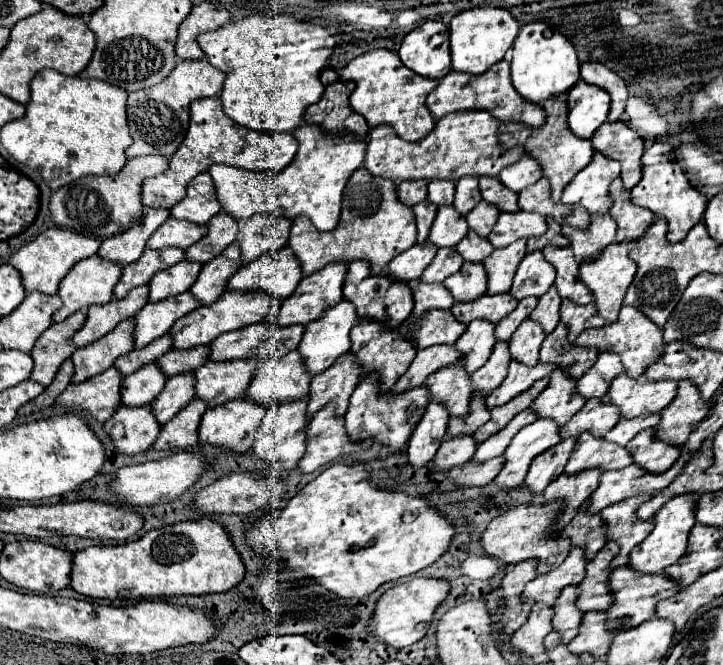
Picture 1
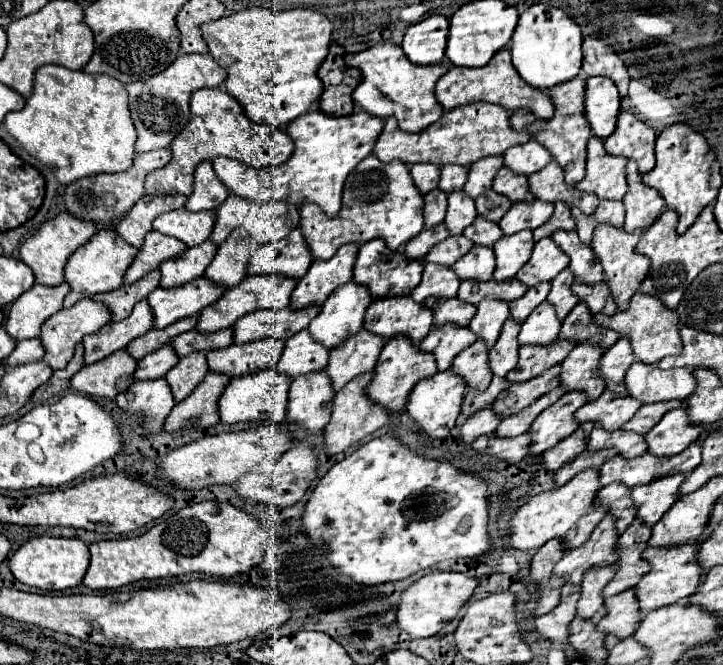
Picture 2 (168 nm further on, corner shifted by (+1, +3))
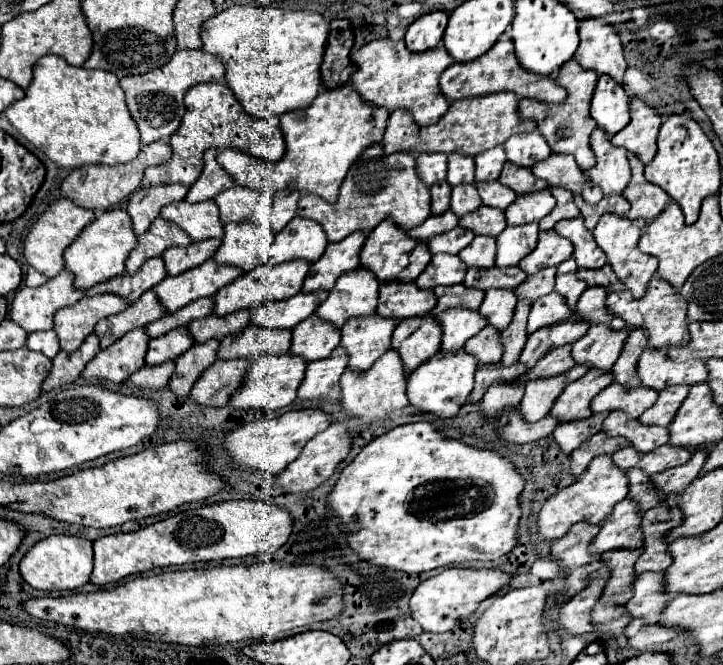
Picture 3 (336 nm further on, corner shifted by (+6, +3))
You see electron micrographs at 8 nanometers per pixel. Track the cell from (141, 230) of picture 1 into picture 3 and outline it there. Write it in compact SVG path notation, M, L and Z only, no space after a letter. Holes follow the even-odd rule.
M162 185L162 187L148 187L148 189L138 189L136 193L132 193L130 201L128 201L128 213L134 221L134 231L136 235L142 235L150 223L152 217L158 217L162 207L170 205L172 201L180 201L186 197L188 193L188 185Z

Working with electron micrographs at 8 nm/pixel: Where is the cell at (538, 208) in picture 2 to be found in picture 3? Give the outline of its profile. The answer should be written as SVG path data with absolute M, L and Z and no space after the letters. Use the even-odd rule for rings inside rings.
M548 189L528 193L528 195L518 195L516 201L506 209L506 221L508 221L508 225L540 221L554 209L554 205L556 205L556 199L552 197L552 193Z

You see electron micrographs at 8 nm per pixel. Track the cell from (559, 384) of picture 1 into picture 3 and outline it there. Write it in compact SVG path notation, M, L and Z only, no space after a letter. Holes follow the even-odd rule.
M592 325L588 333L572 345L572 357L580 365L612 369L630 331L630 325L626 325L622 331L614 331L606 325Z

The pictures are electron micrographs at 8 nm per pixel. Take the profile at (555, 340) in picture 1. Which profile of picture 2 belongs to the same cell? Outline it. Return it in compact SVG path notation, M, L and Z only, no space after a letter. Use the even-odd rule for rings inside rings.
M579 303L565 317L557 339L575 341L575 343L593 343L603 349L609 349L619 337L617 333L611 333L611 329L601 329L599 325L593 325L589 309L585 309L585 305Z

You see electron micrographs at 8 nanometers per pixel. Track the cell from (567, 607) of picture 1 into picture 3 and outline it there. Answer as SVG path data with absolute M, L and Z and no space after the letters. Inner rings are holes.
M614 549L604 553L604 565L612 569L612 577L600 597L600 601L618 601L618 603L628 603L632 599L632 587L636 581L636 561L642 555L642 549Z

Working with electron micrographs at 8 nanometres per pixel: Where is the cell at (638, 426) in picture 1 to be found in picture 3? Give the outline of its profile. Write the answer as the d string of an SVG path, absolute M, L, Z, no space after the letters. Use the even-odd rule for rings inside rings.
M672 385L668 389L660 391L660 397L658 397L656 405L652 405L650 409L646 409L640 415L640 423L668 427L674 421L682 401L688 397L688 391L690 391L688 385Z

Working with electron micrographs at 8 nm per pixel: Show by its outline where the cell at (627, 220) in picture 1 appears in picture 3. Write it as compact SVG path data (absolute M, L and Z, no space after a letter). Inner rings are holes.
M628 153L628 159L632 167L632 181L624 189L624 197L632 205L632 209L628 211L628 219L646 219L650 223L666 209L670 197L664 189L644 177L644 163L634 153Z

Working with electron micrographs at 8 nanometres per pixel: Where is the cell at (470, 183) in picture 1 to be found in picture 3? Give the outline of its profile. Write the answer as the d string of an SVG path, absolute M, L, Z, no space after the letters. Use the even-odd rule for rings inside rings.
M492 147L490 151L476 155L476 181L496 181L506 163L504 147Z

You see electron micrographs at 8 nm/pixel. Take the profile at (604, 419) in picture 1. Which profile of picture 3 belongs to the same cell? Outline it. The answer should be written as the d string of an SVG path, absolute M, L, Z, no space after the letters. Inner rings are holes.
M612 383L594 397L592 411L600 413L600 411L622 409L626 415L638 419L648 407L652 407L656 403L656 399L658 399L656 389L648 389L642 385L626 389L624 385Z

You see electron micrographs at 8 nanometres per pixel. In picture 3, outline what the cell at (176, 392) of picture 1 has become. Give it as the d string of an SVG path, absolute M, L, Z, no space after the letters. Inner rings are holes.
M212 339L206 343L194 343L186 353L176 357L176 371L170 377L170 389L176 395L188 395L196 379L202 375L206 367L216 361L216 353L220 347L220 339Z

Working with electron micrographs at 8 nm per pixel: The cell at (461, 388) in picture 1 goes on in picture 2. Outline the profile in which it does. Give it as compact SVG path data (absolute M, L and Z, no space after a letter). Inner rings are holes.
M477 339L471 347L461 351L459 357L453 359L453 365L449 367L449 371L459 375L465 381L467 391L471 389L485 391L489 387L489 381L493 375L489 373L489 367L487 367L487 353L489 349L485 349L485 343Z

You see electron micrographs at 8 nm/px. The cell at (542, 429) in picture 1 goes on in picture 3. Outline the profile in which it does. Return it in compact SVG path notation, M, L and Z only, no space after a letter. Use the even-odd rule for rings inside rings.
M592 369L578 381L572 381L562 395L556 399L550 415L558 415L560 421L578 421L592 415L590 403L594 395L598 395L604 387L608 387L614 381L612 371Z

